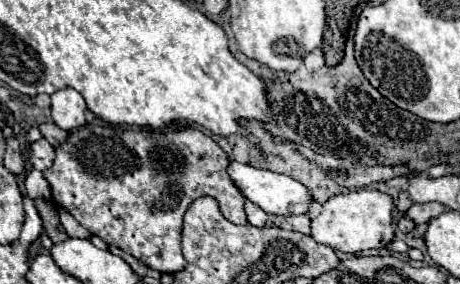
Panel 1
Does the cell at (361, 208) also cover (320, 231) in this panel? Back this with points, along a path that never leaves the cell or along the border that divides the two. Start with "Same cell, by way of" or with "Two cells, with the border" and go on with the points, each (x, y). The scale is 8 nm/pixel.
Same cell, by way of (345, 227)

